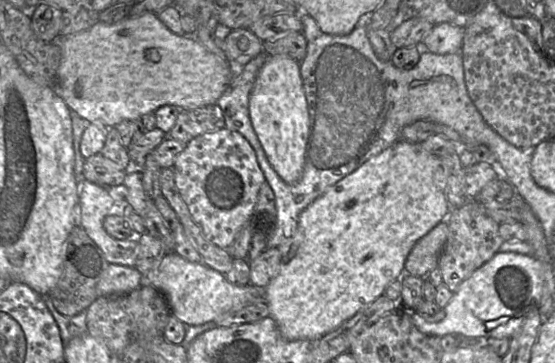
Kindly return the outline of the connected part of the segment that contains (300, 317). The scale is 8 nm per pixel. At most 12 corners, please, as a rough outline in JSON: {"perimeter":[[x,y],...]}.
{"perimeter":[[400,139],[299,215],[263,289],[319,339],[401,279],[448,217],[440,157]]}

